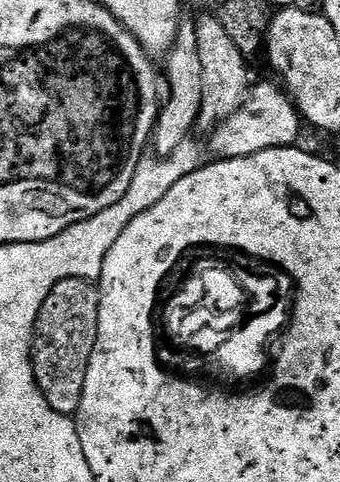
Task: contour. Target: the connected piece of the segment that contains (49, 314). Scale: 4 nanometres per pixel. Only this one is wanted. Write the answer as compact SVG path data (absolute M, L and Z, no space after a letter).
M68 278L51 288L47 300L43 300L43 308L39 308L31 347L33 375L47 404L60 414L76 415L79 400L83 400L87 364L99 332L100 303L101 291L90 279Z

